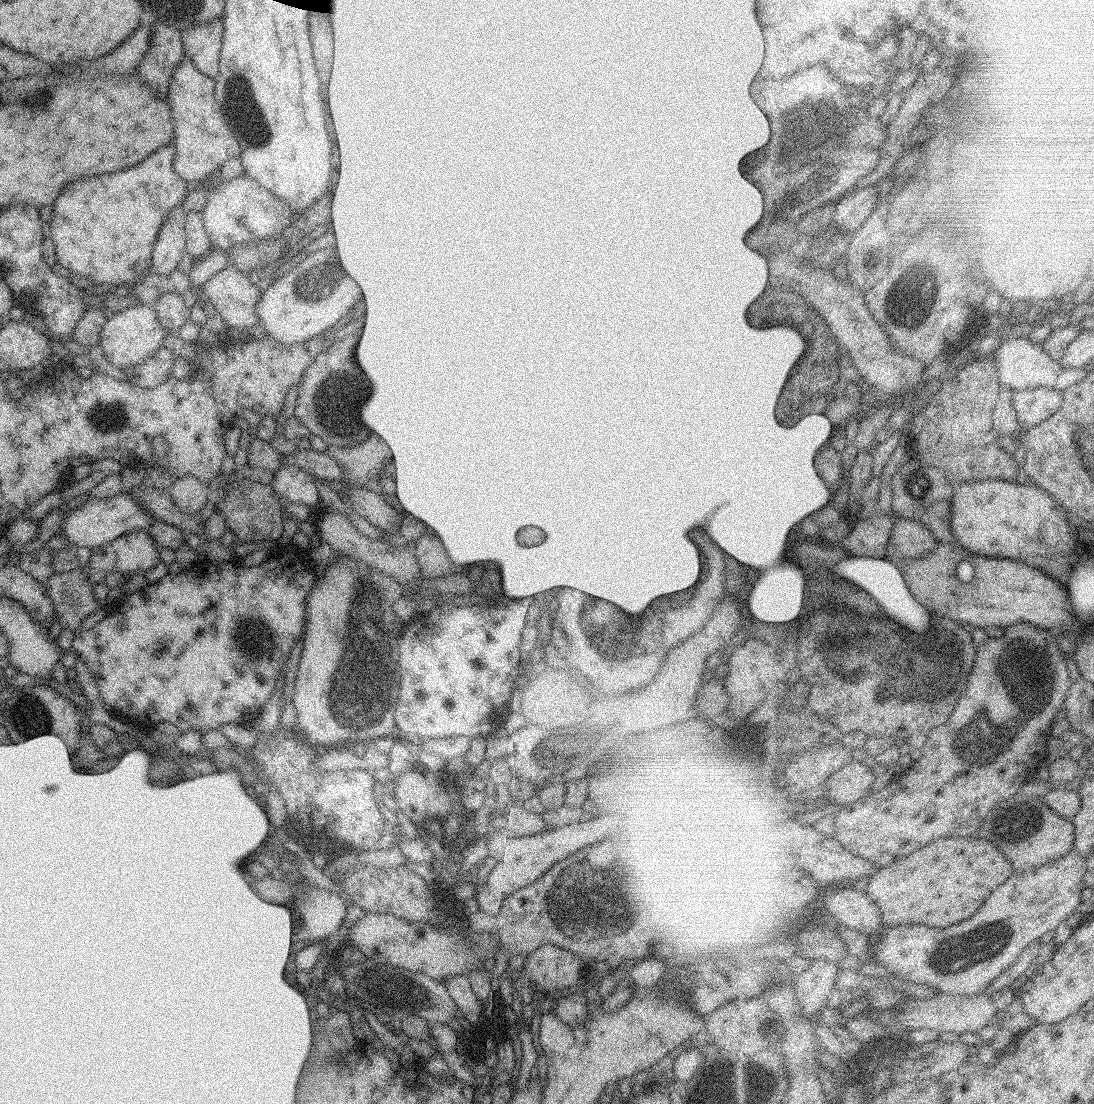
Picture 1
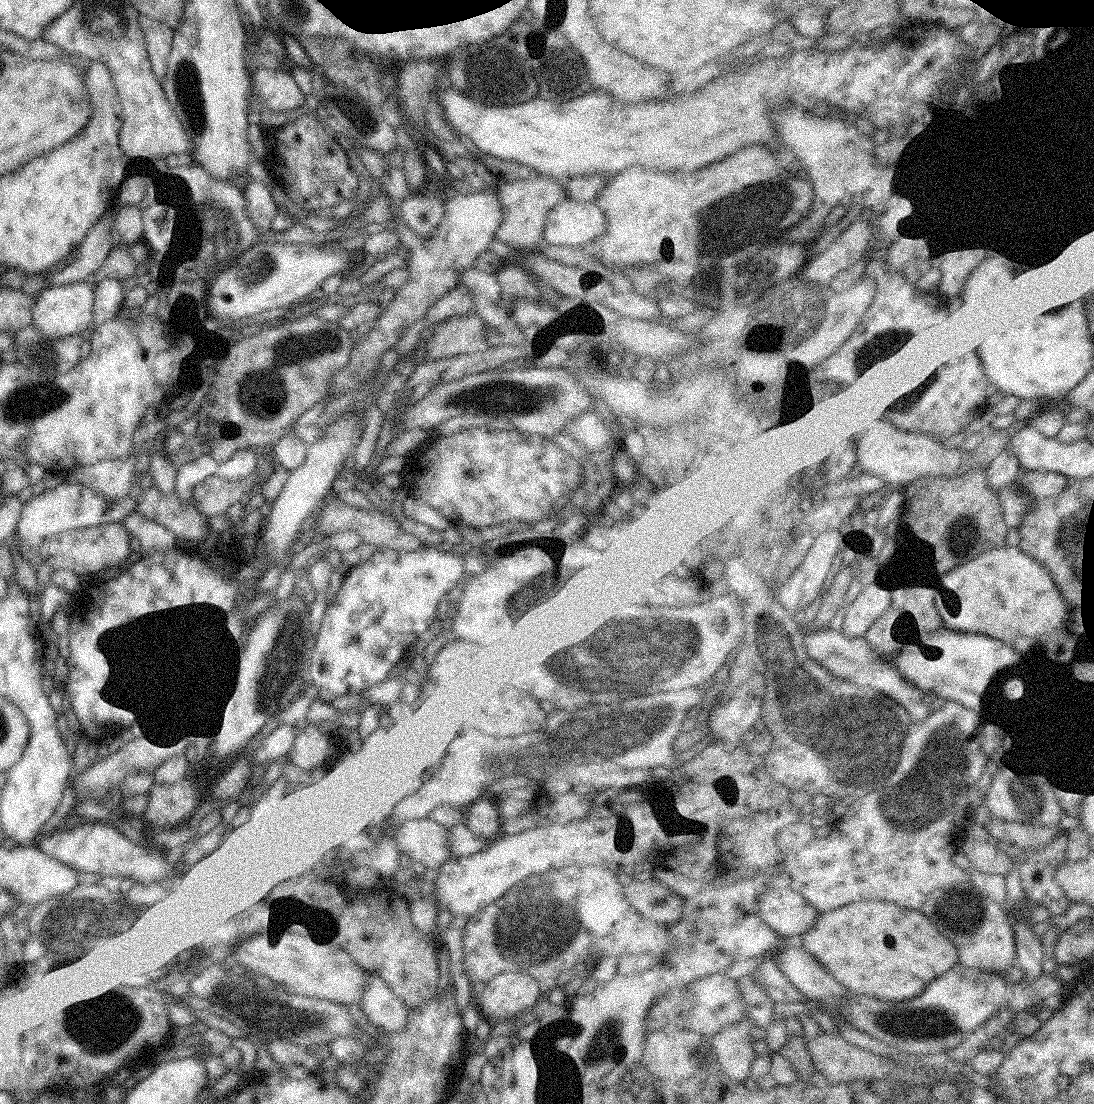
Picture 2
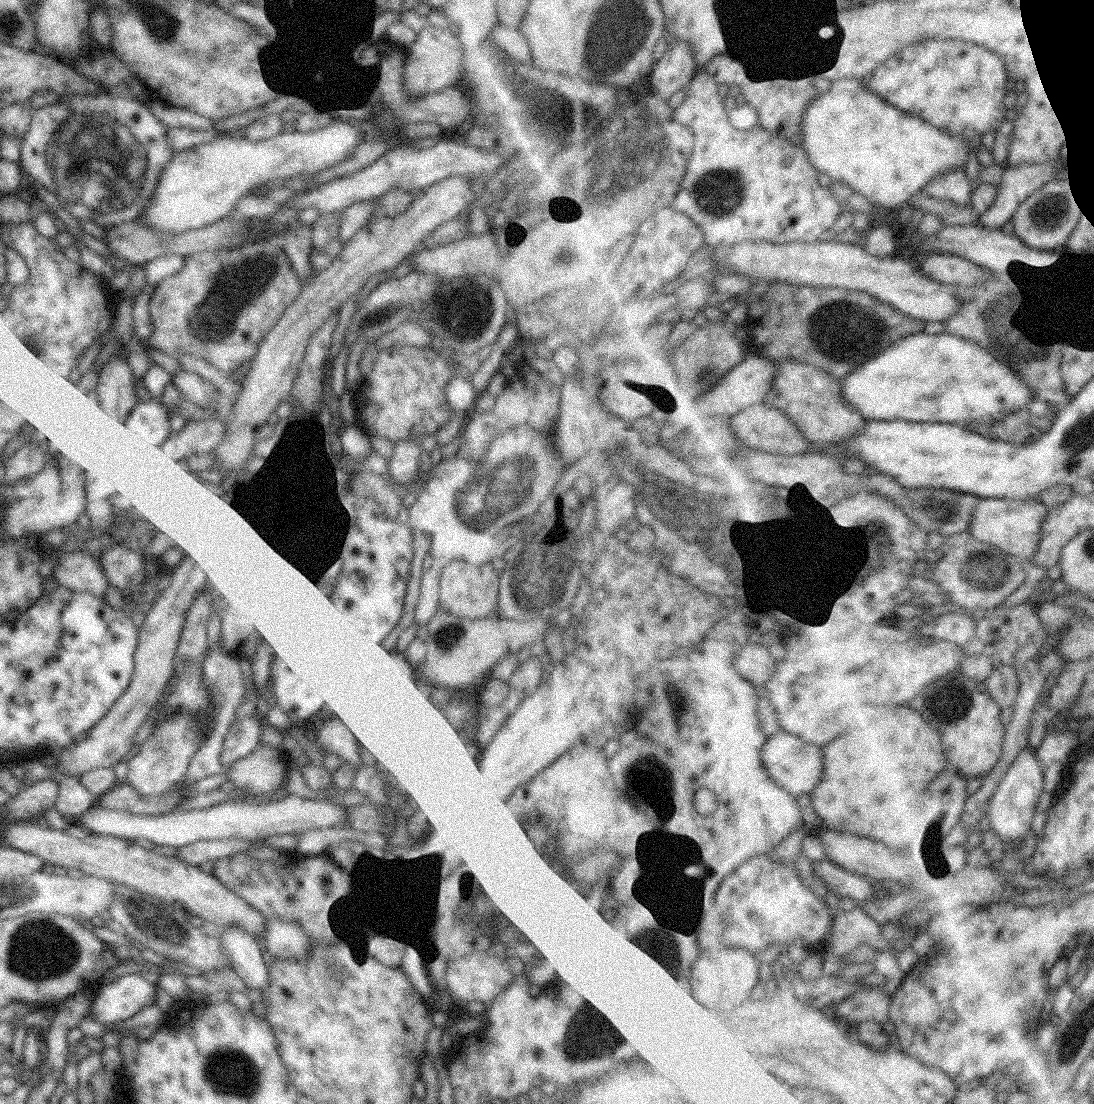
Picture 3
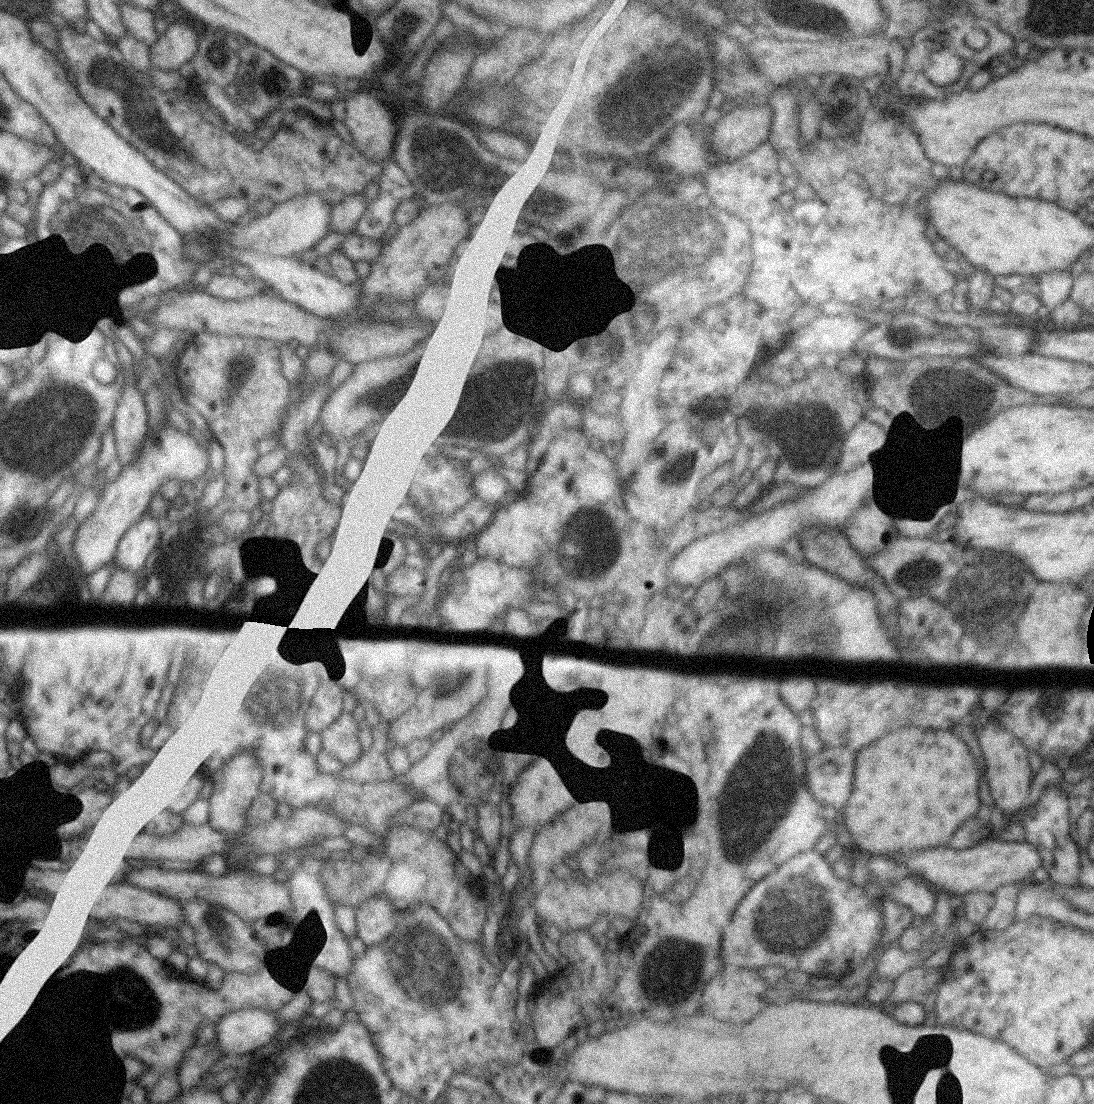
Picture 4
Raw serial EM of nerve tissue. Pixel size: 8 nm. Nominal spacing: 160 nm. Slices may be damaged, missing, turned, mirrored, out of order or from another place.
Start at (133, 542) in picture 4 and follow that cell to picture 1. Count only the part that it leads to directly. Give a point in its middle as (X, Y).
(292, 486)

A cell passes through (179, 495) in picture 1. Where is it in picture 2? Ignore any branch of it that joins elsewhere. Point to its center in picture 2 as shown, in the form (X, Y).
(114, 479)

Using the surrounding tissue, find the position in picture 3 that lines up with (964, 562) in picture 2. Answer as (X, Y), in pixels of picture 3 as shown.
(850, 356)

